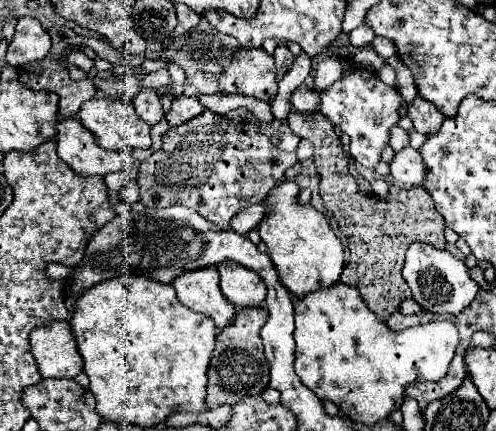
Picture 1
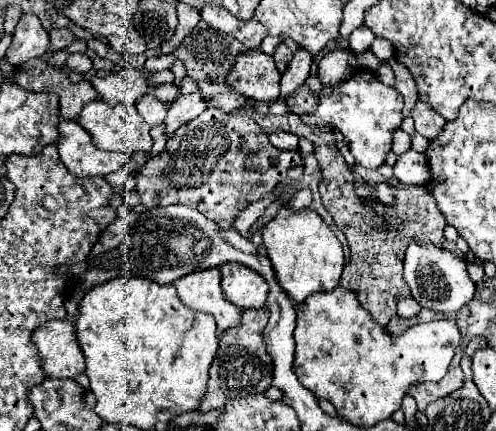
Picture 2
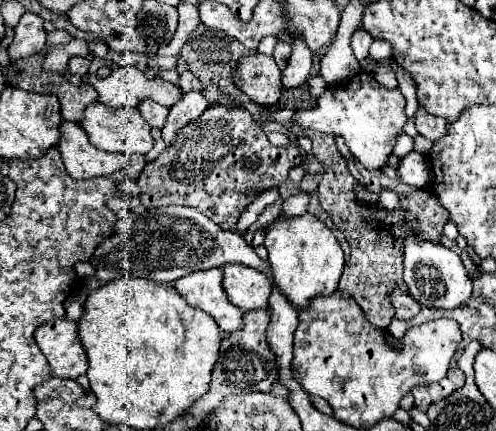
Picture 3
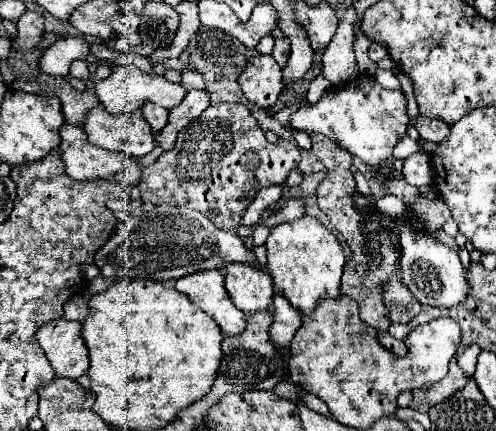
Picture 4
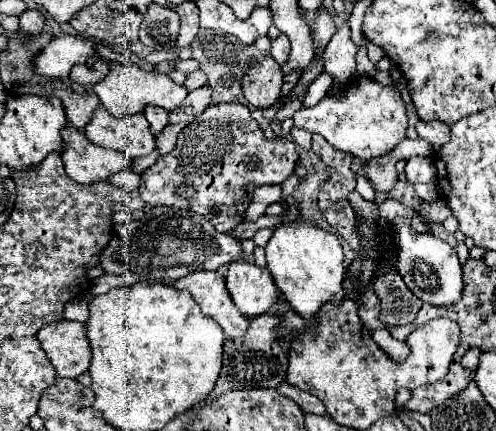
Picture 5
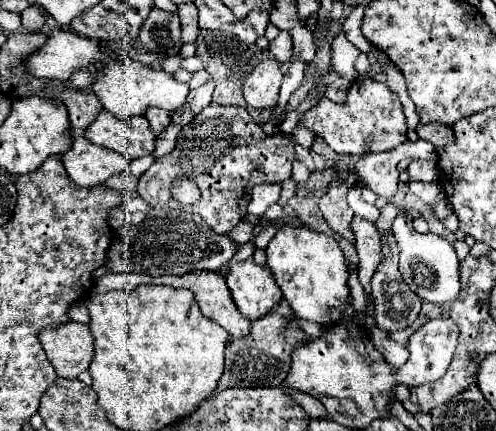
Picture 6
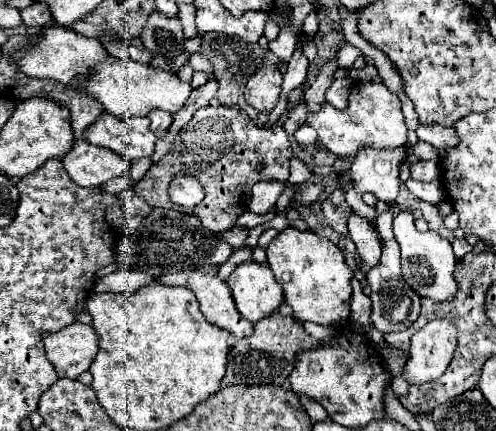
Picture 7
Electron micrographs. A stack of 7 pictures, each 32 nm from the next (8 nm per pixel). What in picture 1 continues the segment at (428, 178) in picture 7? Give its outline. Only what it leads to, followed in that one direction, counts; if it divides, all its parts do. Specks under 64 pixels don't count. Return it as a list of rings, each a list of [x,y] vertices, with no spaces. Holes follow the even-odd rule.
[[[404,148],[398,152],[390,164],[390,174],[400,186],[416,186],[424,182],[424,160],[422,154],[414,148]]]

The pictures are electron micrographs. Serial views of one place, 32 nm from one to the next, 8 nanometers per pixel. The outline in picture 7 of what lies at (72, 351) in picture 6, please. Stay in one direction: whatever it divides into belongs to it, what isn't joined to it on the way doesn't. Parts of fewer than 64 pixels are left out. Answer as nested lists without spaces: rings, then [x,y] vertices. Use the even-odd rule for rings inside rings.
[[[74,322],[60,332],[46,334],[46,356],[54,364],[60,378],[78,378],[86,372],[98,352],[100,336],[88,324]]]

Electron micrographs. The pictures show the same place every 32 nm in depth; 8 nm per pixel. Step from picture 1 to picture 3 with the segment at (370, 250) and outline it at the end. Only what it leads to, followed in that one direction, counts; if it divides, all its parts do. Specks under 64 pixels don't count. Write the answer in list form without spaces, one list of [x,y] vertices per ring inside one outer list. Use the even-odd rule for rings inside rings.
[[[290,126],[294,136],[302,134],[312,140],[312,154],[324,166],[324,178],[318,184],[318,200],[322,210],[332,218],[332,224],[344,234],[350,244],[350,260],[344,266],[344,274],[340,278],[340,292],[352,296],[362,308],[366,320],[386,330],[392,320],[392,306],[388,304],[388,288],[392,284],[400,284],[406,290],[406,284],[400,276],[402,268],[402,240],[404,232],[416,232],[424,240],[440,242],[442,226],[448,222],[448,210],[440,204],[436,196],[426,190],[416,190],[412,196],[402,198],[402,208],[396,212],[386,212],[378,206],[362,206],[354,198],[354,176],[348,172],[348,160],[338,152],[332,136],[324,136],[322,132],[304,130],[298,126]]]

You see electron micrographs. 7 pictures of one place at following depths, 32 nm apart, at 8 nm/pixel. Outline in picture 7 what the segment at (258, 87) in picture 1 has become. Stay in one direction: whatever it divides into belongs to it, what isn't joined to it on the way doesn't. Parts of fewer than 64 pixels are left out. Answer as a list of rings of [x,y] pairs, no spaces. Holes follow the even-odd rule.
[[[264,64],[246,82],[246,102],[258,112],[272,112],[280,100],[282,72],[276,64]]]

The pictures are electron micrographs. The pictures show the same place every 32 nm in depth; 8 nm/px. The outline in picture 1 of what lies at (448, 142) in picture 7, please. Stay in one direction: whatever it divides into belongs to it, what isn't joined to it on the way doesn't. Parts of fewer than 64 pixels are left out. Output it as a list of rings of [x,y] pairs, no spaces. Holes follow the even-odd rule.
[[[420,96],[410,106],[408,116],[414,122],[414,130],[424,136],[436,134],[444,122],[444,116],[440,116],[440,112],[436,112],[436,108],[432,108],[432,104],[428,104],[426,100],[420,100]]]

